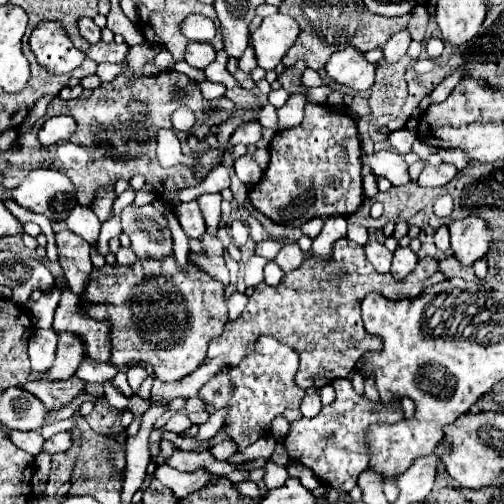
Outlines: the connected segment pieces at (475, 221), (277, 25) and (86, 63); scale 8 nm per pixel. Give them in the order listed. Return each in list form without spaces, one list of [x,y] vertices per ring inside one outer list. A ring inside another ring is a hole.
[[[467,216],[463,220],[451,222],[449,232],[451,232],[453,256],[463,266],[471,266],[475,260],[487,254],[491,242],[491,230],[487,228],[485,220],[477,216]]]
[[[273,14],[263,18],[261,26],[251,34],[251,46],[255,50],[255,60],[263,70],[275,70],[275,66],[287,54],[287,48],[299,36],[299,26],[295,18],[285,14]]]
[[[85,58],[85,60],[81,62],[81,66],[79,66],[79,68],[75,68],[75,70],[71,72],[71,76],[75,76],[75,78],[85,78],[85,76],[95,74],[95,68],[97,68],[97,64],[95,64],[93,60]]]

